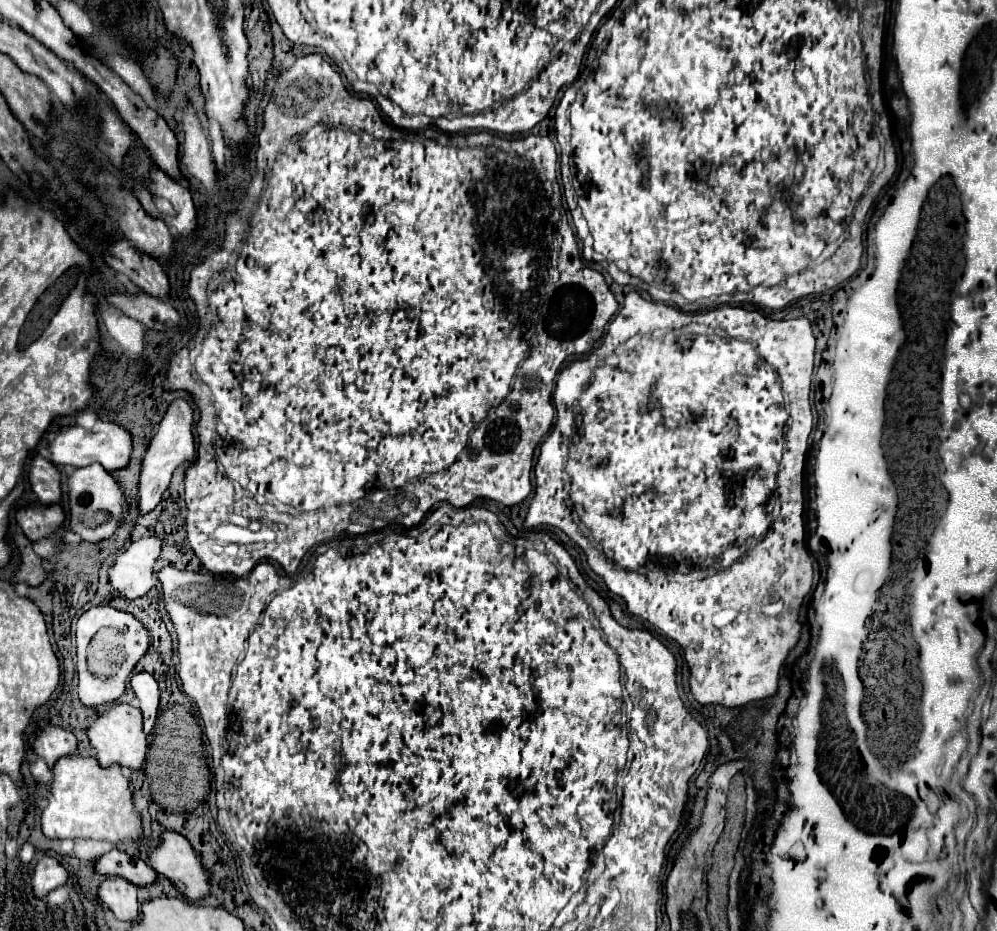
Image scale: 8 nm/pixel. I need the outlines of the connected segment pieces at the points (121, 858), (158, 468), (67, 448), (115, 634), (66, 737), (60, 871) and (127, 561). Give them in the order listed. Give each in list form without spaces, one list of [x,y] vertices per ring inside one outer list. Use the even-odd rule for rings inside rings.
[[[117,848],[103,854],[97,860],[95,870],[99,874],[117,874],[117,876],[133,882],[135,886],[151,886],[157,880],[157,872],[145,860],[129,856],[127,852],[121,852]]]
[[[177,398],[171,402],[167,414],[163,416],[161,424],[157,426],[157,432],[149,444],[149,450],[143,458],[143,466],[141,466],[141,478],[139,478],[139,510],[141,514],[147,514],[149,510],[153,510],[161,498],[163,492],[167,490],[173,472],[181,466],[181,464],[193,464],[195,456],[197,456],[197,448],[195,448],[195,406],[191,400],[187,398]]]
[[[97,420],[91,430],[85,430],[81,426],[71,426],[69,430],[63,430],[55,436],[55,440],[49,442],[49,452],[51,452],[51,462],[53,464],[67,464],[67,466],[91,466],[93,462],[99,462],[103,468],[111,470],[121,470],[127,468],[131,462],[131,452],[133,452],[133,436],[127,428],[115,424],[115,422],[105,422]]]
[[[109,604],[89,608],[77,620],[77,676],[79,698],[85,706],[103,706],[115,702],[125,694],[127,682],[133,676],[135,666],[145,658],[151,646],[151,632],[131,614],[117,610]]]
[[[47,726],[41,734],[37,734],[33,748],[53,770],[53,766],[59,758],[71,756],[77,752],[77,738],[73,732],[67,732],[63,728],[55,728],[55,726]]]
[[[39,856],[33,872],[33,892],[37,898],[45,898],[51,890],[63,886],[69,880],[67,868],[53,856]]]
[[[149,536],[131,542],[109,568],[109,582],[127,598],[141,598],[155,586],[155,562],[161,556],[163,540]]]

